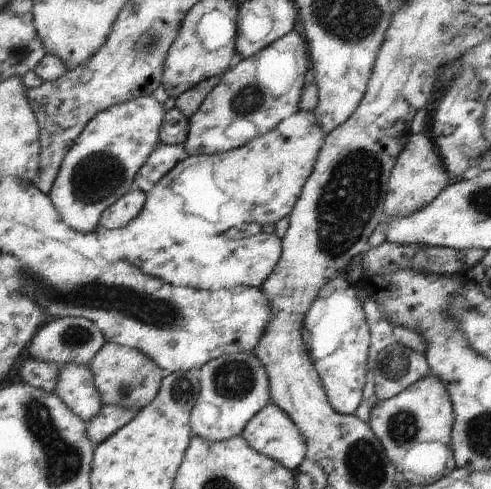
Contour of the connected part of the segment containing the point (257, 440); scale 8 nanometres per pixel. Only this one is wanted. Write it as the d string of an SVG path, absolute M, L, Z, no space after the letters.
M268 403L257 412L244 427L241 434L244 440L256 451L272 460L277 460L293 472L297 472L300 464L306 458L306 442L300 430L296 428L292 419L279 406Z

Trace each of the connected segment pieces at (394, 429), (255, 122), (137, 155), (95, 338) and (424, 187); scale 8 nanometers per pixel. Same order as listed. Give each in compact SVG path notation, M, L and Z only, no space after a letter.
M430 373L426 378L408 386L398 396L379 400L370 410L370 420L367 423L394 466L400 464L406 452L418 442L442 442L450 448L455 414L445 384L445 380Z
M294 30L258 54L235 61L200 104L198 112L189 118L184 150L190 156L222 153L276 128L279 122L299 111L298 103L310 64L307 43Z
M150 95L111 106L88 122L64 157L47 194L64 224L84 234L100 227L104 210L131 191L134 176L159 145L160 128L166 113L163 104Z
M49 318L41 327L38 327L38 332L34 334L34 338L24 350L24 356L34 360L44 360L44 362L54 362L59 366L62 364L84 366L90 364L104 343L104 336L98 327L87 318Z
M423 133L410 134L408 144L396 158L396 164L390 173L388 190L384 199L384 218L390 220L394 216L410 216L410 214L420 212L440 194L441 190L447 188L451 177L451 174L444 168L444 162L438 154L433 139Z

